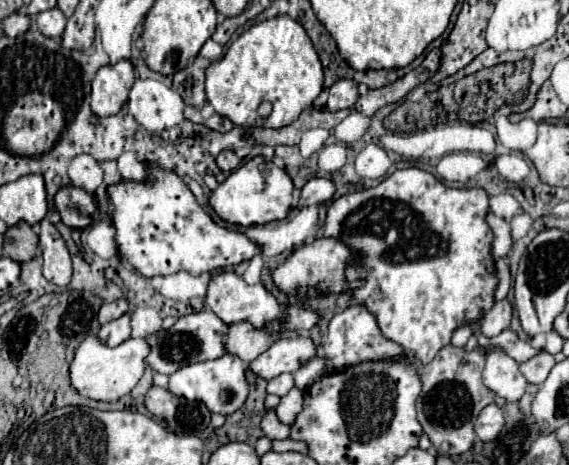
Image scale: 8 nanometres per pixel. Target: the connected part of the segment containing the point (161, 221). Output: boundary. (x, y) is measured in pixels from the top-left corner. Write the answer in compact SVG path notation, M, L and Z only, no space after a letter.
M158 168L158 176L150 180L150 184L134 184L134 182L120 182L116 186L108 188L110 200L116 206L114 208L114 228L116 228L116 244L122 256L146 278L156 274L174 274L180 270L186 270L192 276L200 276L202 272L214 272L224 266L236 266L242 260L250 260L260 252L256 244L252 244L242 232L228 230L224 226L218 226L196 202L190 188L184 184L180 176L174 172L166 172Z

